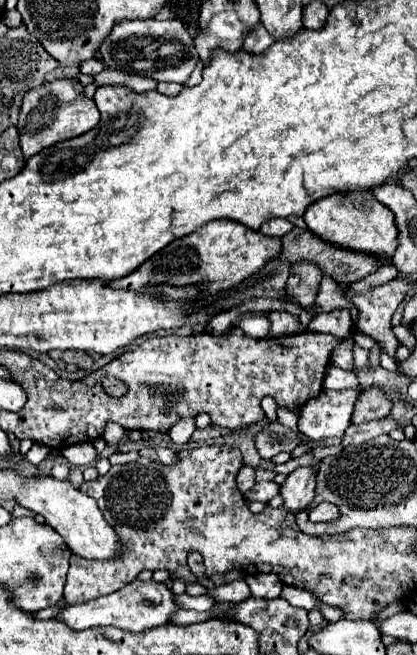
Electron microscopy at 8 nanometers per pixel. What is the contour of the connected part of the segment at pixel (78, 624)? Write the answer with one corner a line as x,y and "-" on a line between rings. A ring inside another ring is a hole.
134,580
134,582
126,584
124,588
120,588
120,592
100,596
100,598
84,602
84,604
64,604
64,608
56,614
56,620
64,622
66,626
70,626
74,630
84,630
84,628
92,628
92,626
116,626
116,628
122,628
122,630
128,630
128,632
142,632
142,630
148,630
148,628
154,628
154,626
168,624
168,618
176,610
178,610
178,606
174,604
174,594
164,584
154,582
154,580
148,580
148,582
-
142,586
156,588
156,592
160,594
156,604
148,602
142,596

